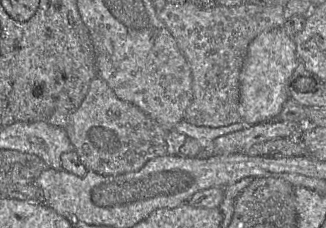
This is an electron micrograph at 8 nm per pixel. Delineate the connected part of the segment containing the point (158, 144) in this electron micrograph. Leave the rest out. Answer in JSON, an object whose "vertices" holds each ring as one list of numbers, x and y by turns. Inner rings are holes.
{"vertices":[[96,77,90,83,88,92,80,107,68,117,65,131,73,150,88,171,101,175,120,175,140,170,149,160,167,154,166,131,138,107,119,99,108,84]]}

